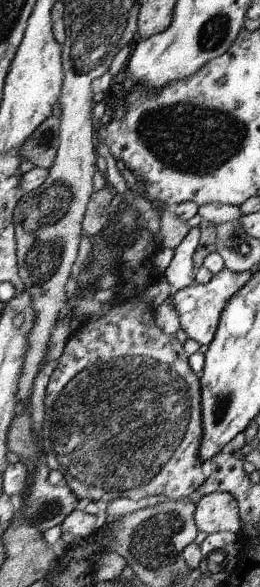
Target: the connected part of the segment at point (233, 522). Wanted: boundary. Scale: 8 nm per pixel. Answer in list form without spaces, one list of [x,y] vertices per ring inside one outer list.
[[[226,491],[210,493],[195,504],[194,521],[198,531],[207,535],[222,531],[236,534],[241,528],[238,503]]]

